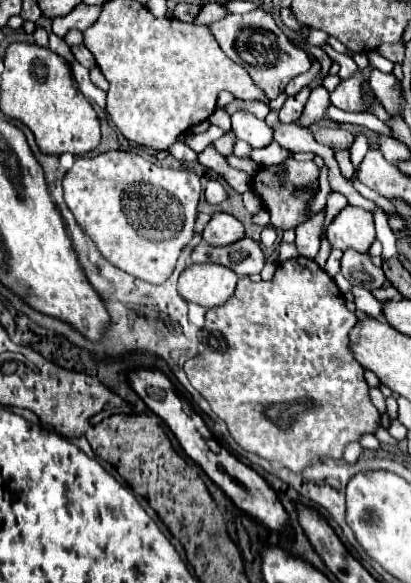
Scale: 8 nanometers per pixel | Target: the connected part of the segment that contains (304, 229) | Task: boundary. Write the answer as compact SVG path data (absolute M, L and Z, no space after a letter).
M317 213L311 219L307 219L307 221L297 225L297 229L295 229L295 233L297 233L295 245L297 245L299 255L311 257L311 239L319 239L321 221L323 221L323 213Z

